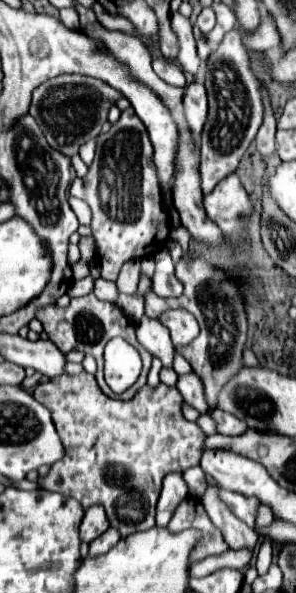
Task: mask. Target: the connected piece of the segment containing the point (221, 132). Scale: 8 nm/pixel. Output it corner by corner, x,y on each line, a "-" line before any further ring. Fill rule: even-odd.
237,30
227,32
219,48
209,56
205,66
205,88
209,96
209,116
201,136
199,176
203,194
209,194
217,182
237,170
239,160
263,124
261,86
249,66
249,52
243,48

